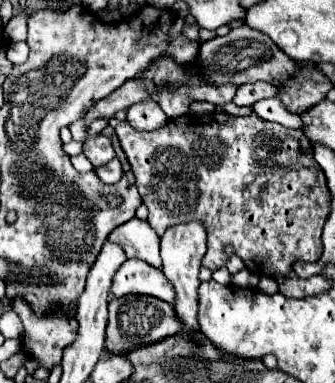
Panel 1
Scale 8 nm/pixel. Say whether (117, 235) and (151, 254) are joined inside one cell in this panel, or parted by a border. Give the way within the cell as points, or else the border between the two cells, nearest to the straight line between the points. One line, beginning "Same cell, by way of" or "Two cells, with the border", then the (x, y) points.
Same cell, by way of (142, 247)

